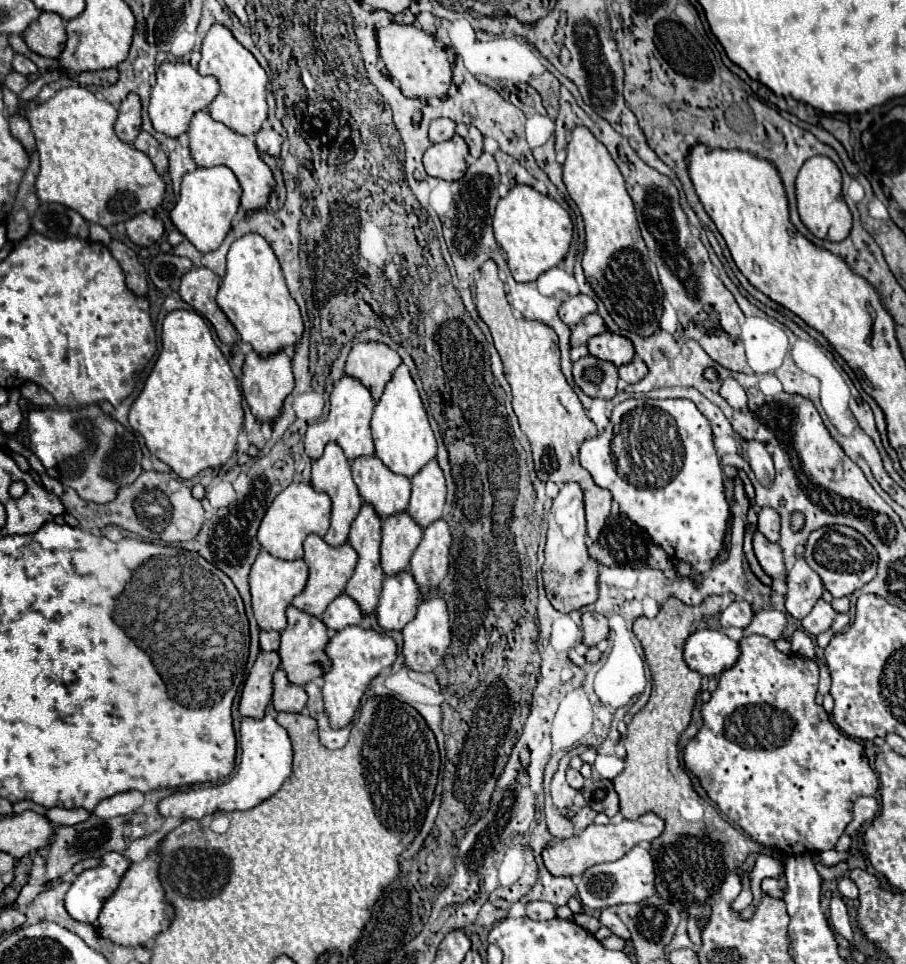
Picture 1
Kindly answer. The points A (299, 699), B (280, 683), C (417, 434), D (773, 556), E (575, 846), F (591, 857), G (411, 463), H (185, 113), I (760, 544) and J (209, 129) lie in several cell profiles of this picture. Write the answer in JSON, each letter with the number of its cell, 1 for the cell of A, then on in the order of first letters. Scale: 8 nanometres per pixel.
{"A":1,"B":1,"C":2,"D":3,"E":4,"F":4,"G":2,"H":5,"I":3,"J":6}

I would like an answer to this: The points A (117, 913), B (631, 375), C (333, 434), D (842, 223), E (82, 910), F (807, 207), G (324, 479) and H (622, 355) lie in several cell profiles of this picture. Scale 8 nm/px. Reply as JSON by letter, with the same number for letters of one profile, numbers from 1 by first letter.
{"A":1,"B":2,"C":3,"D":4,"E":5,"F":4,"G":6,"H":7}

